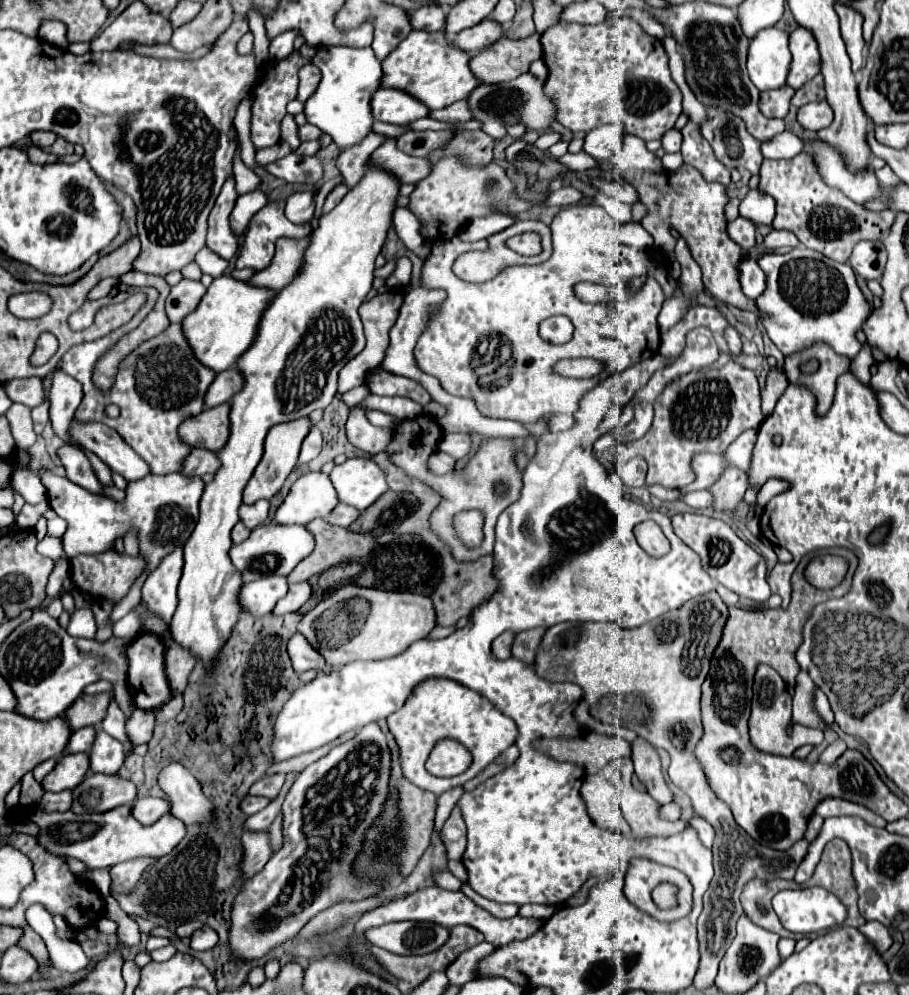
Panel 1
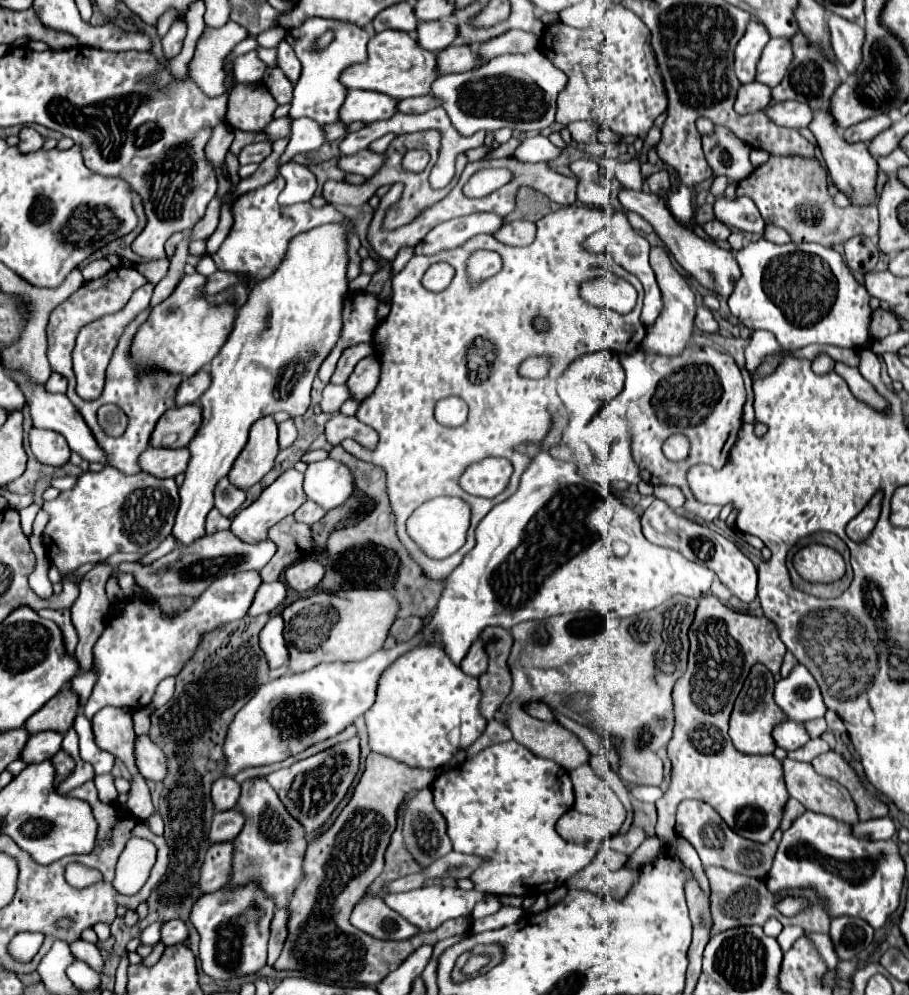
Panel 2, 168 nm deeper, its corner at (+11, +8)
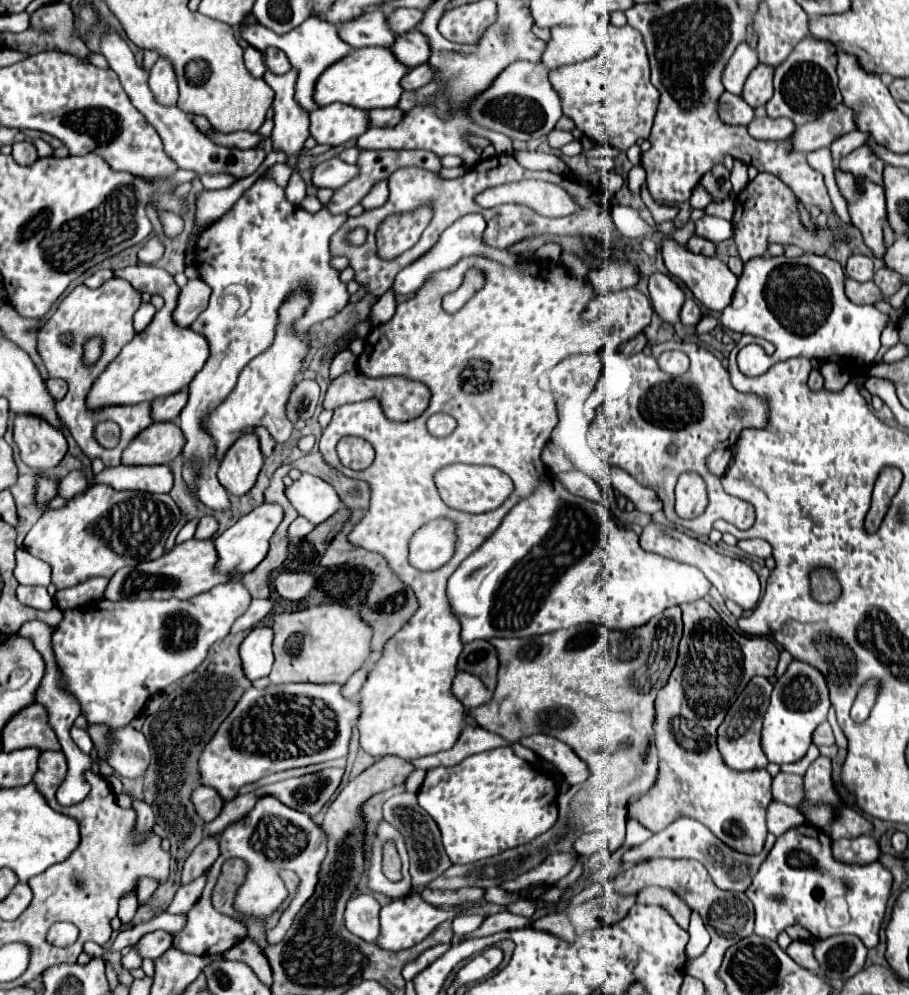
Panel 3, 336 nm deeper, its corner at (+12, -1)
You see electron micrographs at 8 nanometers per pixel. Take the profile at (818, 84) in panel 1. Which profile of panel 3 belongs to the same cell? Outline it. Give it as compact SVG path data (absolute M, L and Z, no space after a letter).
M806 36L798 46L790 52L790 56L776 68L774 74L774 96L768 100L766 110L768 116L778 118L786 116L794 120L798 126L820 118L826 110L832 110L842 102L842 94L838 90L838 74L836 74L836 62L838 62L838 50L832 42L818 40L814 36Z

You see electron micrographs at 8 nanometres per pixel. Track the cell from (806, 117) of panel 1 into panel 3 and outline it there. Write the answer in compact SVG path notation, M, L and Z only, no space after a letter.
M754 118L748 124L748 130L754 138L758 140L782 140L782 138L792 138L796 124L790 118Z

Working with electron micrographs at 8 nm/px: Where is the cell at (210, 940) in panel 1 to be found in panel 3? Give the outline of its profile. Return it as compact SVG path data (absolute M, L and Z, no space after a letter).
M156 930L156 932L150 932L146 934L140 942L138 942L138 952L144 956L144 958L160 958L166 950L172 948L172 936L164 930Z

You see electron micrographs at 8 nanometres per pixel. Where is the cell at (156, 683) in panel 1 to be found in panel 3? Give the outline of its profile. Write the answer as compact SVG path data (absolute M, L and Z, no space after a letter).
M236 580L214 586L214 590L190 600L100 600L86 608L64 610L64 618L54 632L54 654L64 674L66 688L78 698L82 714L90 724L122 728L142 714L154 694L164 692L172 682L194 672L204 662L208 648L230 634L234 620L246 612L250 600L246 586Z

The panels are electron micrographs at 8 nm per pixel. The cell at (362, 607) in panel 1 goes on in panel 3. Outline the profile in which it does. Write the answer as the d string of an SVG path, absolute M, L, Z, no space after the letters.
M322 604L274 616L274 668L272 684L338 682L344 684L370 656L372 630L358 614L360 606Z

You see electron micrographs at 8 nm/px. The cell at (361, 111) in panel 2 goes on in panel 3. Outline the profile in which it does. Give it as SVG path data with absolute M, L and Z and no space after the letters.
M330 104L310 114L310 134L318 144L340 146L358 138L370 126L368 110L350 104Z

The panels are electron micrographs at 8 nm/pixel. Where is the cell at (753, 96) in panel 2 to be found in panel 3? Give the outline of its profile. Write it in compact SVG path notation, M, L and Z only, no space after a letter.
M724 92L718 104L718 114L724 122L730 124L750 124L754 118L754 110L744 102L742 96Z

